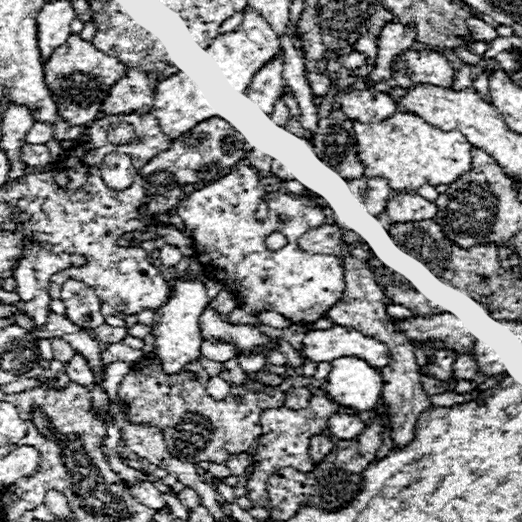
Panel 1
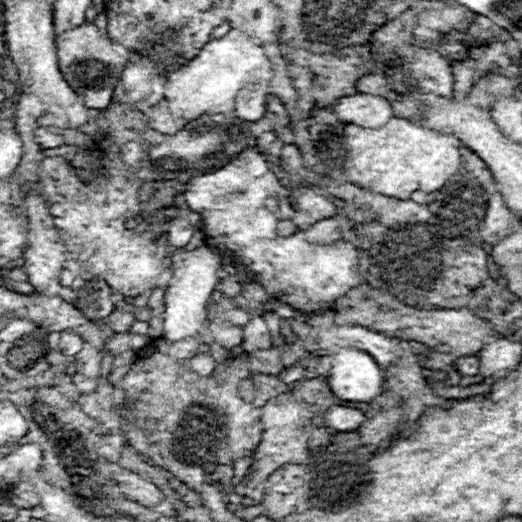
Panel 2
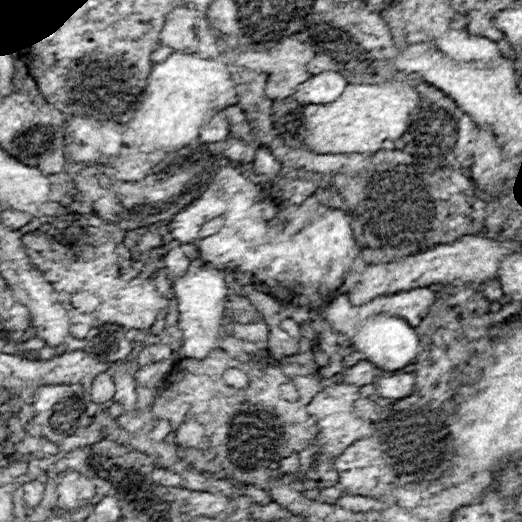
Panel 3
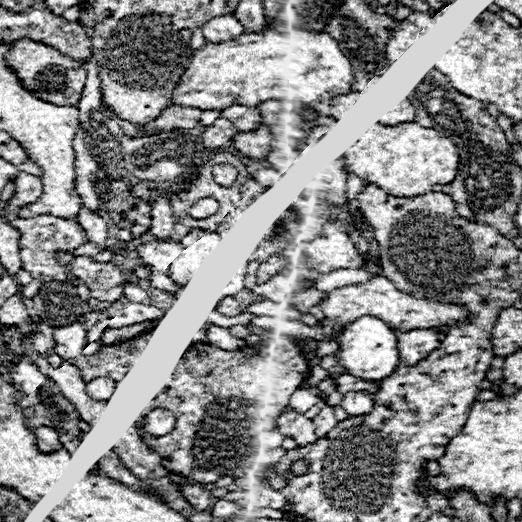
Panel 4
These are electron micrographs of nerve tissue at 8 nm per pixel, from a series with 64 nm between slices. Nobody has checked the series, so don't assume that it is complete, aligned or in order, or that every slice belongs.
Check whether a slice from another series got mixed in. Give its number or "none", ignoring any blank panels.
none

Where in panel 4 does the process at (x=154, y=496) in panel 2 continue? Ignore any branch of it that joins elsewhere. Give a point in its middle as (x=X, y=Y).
(x=111, y=466)

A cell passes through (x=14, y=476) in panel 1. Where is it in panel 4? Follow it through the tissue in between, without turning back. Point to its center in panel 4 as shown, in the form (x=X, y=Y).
(x=48, y=441)

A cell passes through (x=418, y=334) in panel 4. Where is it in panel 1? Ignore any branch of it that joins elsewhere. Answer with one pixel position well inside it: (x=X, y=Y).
(x=321, y=345)

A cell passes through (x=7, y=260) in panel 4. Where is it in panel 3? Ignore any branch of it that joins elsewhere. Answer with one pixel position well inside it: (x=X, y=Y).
(x=52, y=323)

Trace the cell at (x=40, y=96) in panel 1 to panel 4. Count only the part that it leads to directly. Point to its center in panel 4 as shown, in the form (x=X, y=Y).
(x=46, y=132)

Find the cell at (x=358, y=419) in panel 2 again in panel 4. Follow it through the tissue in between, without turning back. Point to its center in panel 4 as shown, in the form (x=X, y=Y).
(x=358, y=404)

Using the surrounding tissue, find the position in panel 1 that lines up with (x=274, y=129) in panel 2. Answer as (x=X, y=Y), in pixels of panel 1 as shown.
(x=285, y=122)

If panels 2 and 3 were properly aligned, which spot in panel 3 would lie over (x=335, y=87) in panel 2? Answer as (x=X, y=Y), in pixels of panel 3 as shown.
(x=288, y=79)

